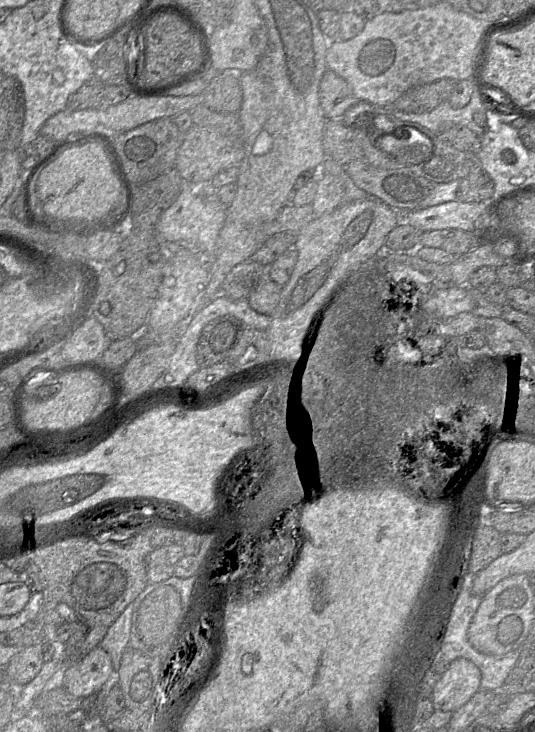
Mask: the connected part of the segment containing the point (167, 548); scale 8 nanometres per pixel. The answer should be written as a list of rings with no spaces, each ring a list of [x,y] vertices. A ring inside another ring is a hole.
[[[181,544],[164,545],[146,557],[148,583],[158,583],[174,576],[176,563],[185,556]]]

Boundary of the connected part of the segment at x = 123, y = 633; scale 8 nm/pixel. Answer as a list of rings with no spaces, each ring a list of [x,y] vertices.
[[[133,603],[129,604],[111,625],[99,646],[111,657],[114,671],[118,671],[125,648],[129,645]]]

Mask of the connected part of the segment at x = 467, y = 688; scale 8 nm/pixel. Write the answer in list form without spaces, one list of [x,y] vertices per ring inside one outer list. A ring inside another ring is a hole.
[[[456,658],[434,686],[434,709],[456,711],[479,691],[480,683],[480,669],[466,658]]]

